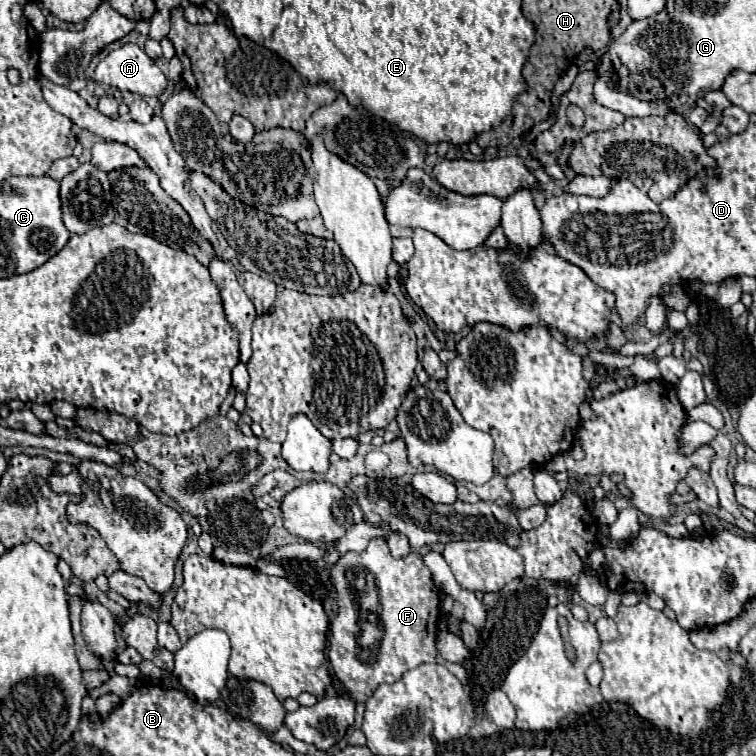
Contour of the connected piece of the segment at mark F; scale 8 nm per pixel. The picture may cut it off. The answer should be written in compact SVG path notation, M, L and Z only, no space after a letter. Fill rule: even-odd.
M373 538L363 552L343 554L331 568L331 582L337 588L337 614L331 620L331 638L329 638L329 662L333 666L335 676L347 688L355 702L367 702L369 696L377 690L379 684L393 684L401 680L407 670L417 668L425 662L443 662L435 648L437 622L439 622L439 590L431 580L429 568L423 564L419 554L409 554L405 558L393 558L387 544L381 538ZM351 568L363 568L375 576L377 594L379 594L379 618L383 624L383 640L381 650L377 652L375 662L359 660L359 644L357 634L359 616L353 600L353 592L347 580L347 572Z

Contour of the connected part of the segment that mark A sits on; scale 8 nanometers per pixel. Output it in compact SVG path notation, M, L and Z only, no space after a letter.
M123 44L107 54L97 64L91 80L141 96L159 96L167 90L165 74L137 44Z

